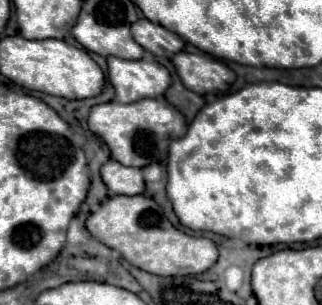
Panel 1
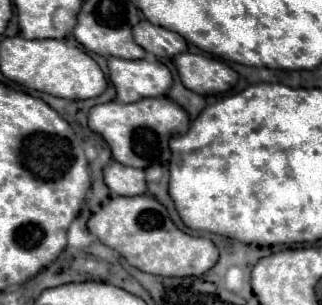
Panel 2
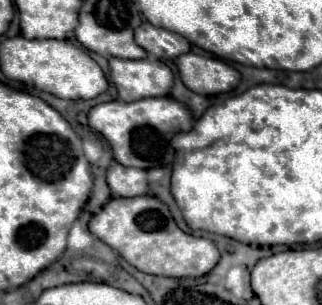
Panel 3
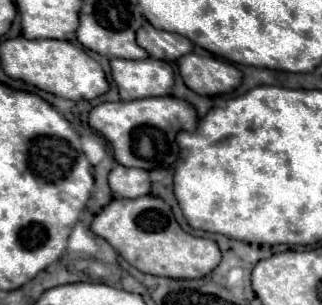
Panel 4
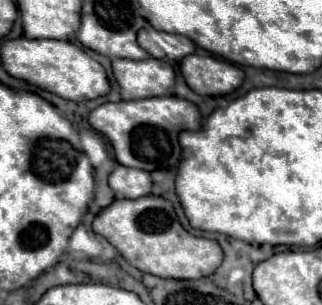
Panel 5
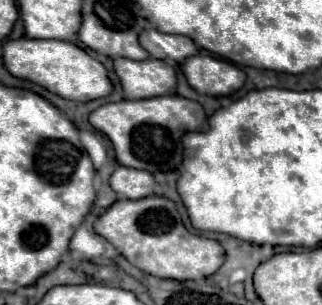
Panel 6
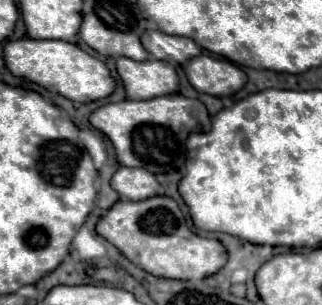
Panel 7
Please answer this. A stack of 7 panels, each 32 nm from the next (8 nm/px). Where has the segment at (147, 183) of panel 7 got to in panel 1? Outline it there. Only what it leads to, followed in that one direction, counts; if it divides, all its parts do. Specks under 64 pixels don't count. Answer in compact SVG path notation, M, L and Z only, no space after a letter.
M108 160L100 172L104 184L108 186L108 192L112 194L136 196L136 194L144 194L146 190L144 174L140 168L128 168L116 160Z

